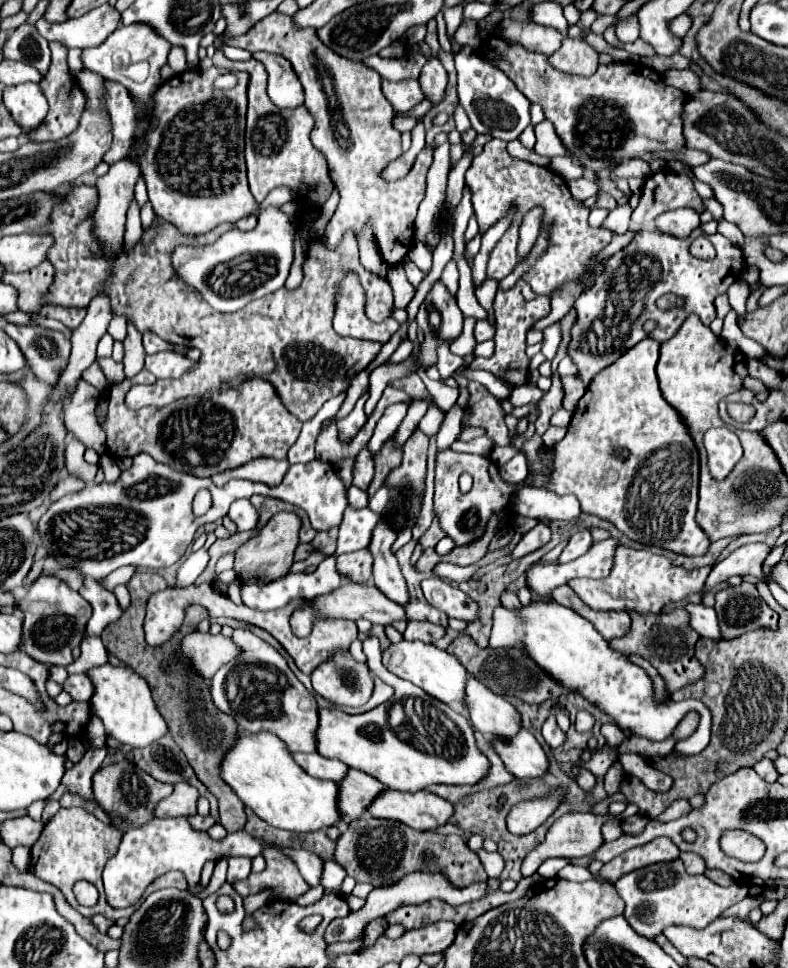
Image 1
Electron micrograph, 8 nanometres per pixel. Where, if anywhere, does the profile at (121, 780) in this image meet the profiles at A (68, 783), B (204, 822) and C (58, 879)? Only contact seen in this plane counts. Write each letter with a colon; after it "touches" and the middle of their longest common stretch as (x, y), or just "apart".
A: touches (91, 784)
B: apart
C: touches (117, 829)

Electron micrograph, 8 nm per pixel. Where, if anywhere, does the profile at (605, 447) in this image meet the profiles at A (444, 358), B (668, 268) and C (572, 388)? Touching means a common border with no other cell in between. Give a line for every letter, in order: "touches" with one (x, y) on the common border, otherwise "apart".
A: apart
B: touches (624, 353)
C: touches (580, 397)

